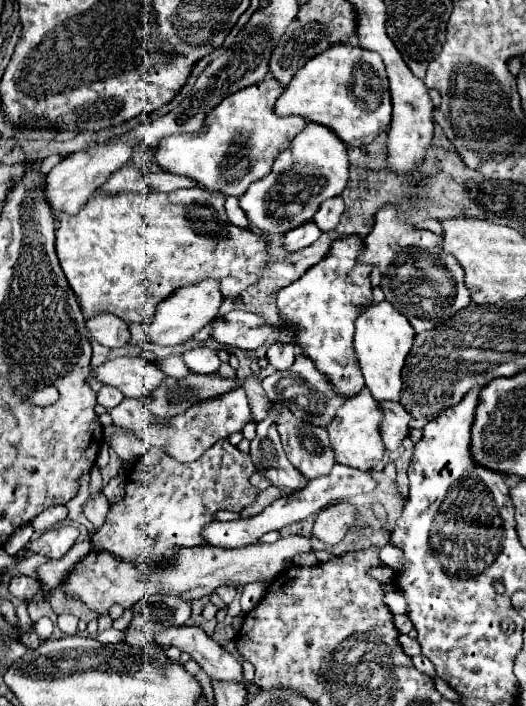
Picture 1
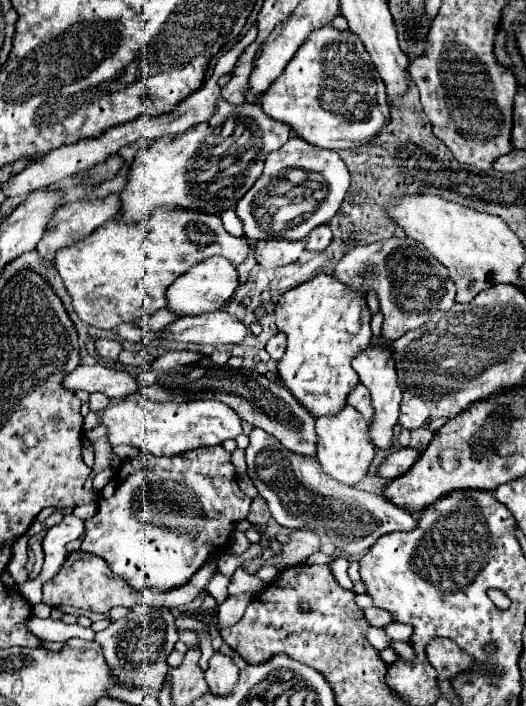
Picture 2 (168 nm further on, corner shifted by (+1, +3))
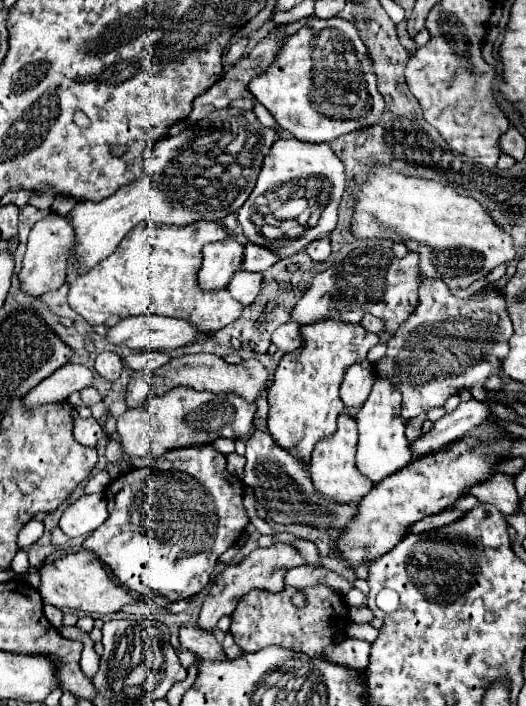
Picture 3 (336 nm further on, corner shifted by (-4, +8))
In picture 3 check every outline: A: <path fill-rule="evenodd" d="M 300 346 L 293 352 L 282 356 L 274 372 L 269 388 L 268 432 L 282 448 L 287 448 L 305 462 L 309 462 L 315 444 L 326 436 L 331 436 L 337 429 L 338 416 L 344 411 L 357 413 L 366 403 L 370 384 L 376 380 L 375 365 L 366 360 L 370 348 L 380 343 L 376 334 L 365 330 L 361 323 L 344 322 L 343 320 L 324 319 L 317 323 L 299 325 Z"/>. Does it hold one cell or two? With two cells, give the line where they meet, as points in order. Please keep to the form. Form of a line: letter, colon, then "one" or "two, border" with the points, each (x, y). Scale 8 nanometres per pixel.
A: two, border (365, 360), (353, 363), (343, 375), (338, 392), (346, 409)

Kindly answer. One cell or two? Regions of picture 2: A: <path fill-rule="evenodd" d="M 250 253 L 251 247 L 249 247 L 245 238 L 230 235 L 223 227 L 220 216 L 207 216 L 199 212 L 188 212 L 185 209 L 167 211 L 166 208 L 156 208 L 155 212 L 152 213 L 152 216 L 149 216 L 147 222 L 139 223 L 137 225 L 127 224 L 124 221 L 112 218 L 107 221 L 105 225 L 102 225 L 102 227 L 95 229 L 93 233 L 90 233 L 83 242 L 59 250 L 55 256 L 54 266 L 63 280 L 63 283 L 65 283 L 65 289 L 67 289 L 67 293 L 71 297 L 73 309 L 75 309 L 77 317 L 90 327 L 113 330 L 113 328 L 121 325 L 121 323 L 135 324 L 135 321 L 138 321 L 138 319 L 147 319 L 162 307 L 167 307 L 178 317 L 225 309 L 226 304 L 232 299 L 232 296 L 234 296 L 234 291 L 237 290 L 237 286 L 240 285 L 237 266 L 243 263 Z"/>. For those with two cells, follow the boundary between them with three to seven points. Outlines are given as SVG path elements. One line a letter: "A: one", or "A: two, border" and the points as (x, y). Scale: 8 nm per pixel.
A: two, border (236, 266), (227, 257), (219, 254), (213, 254), (197, 262), (166, 289), (165, 306)

